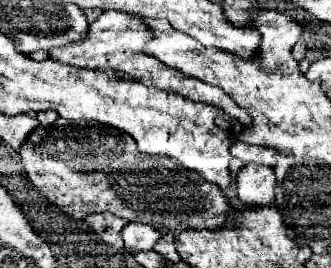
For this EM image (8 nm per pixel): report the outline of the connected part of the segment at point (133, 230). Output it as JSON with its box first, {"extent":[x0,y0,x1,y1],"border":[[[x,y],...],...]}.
{"extent":[122,223,160,251],"border":[[[130,223],[122,231],[126,249],[136,249],[136,251],[150,251],[156,241],[160,239],[160,231],[146,225],[146,223]]]}

